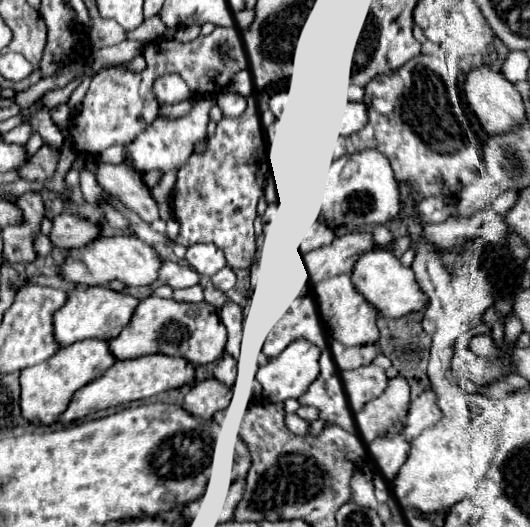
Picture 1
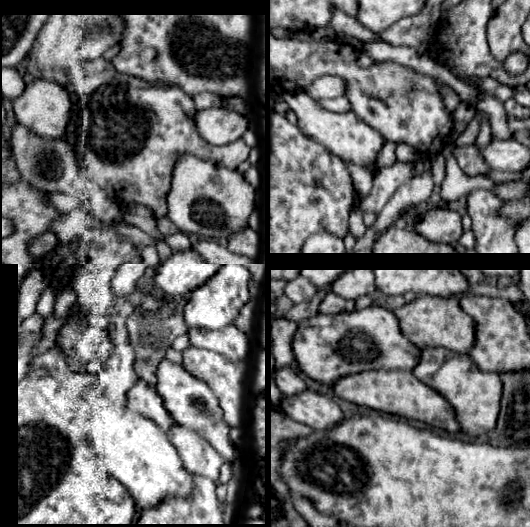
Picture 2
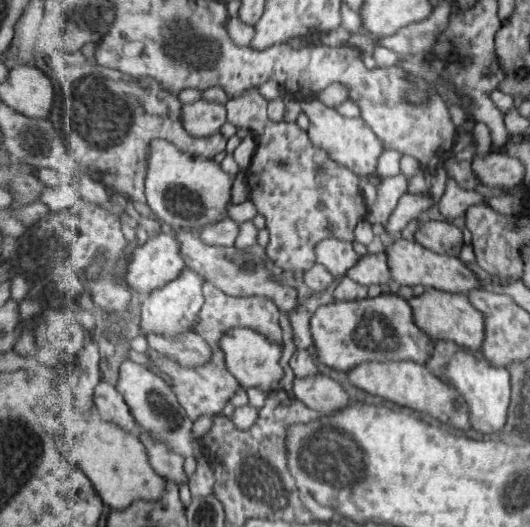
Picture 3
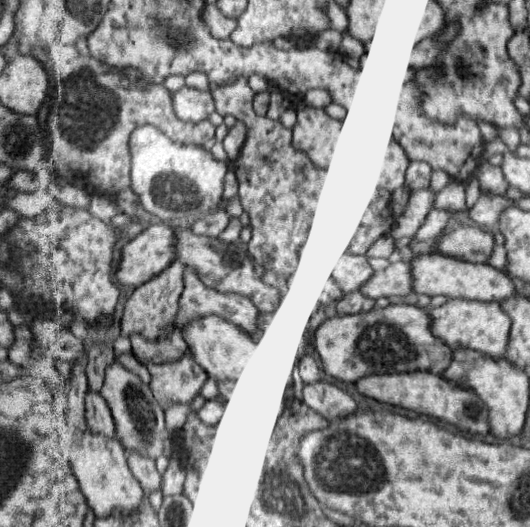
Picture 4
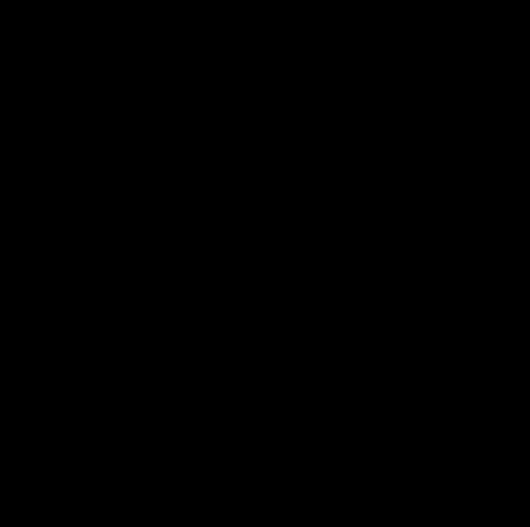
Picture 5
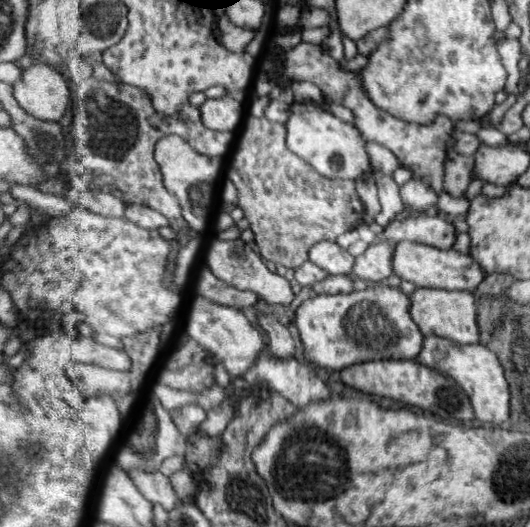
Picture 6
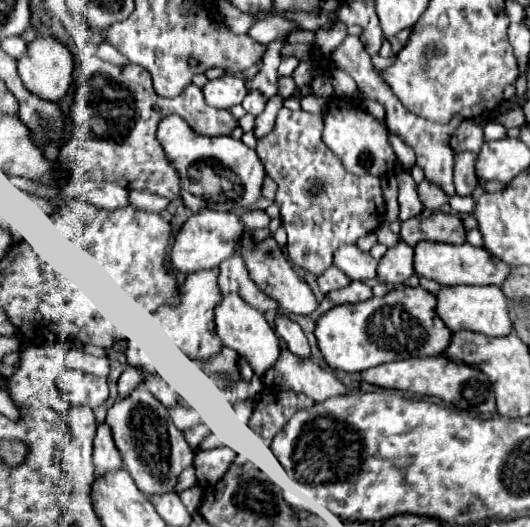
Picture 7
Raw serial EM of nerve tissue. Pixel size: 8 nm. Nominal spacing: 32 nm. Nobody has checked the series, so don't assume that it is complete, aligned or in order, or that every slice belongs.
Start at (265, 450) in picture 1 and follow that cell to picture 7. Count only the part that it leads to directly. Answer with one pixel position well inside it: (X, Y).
(245, 504)

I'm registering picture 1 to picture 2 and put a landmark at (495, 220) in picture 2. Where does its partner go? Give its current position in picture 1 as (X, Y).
(18, 223)

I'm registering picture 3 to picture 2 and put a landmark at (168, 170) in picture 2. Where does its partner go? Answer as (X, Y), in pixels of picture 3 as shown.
(147, 158)

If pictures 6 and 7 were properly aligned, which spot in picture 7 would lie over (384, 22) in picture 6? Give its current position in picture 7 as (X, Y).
(415, 19)

